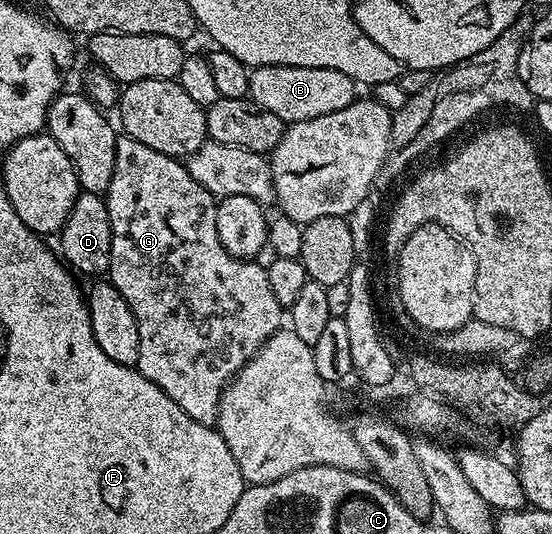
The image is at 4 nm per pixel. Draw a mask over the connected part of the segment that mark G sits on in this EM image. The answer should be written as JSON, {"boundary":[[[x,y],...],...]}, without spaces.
{"boundary":[[[119,137],[116,144],[116,168],[112,172],[112,184],[108,184],[104,197],[108,208],[108,220],[112,224],[112,260],[108,281],[118,289],[120,296],[124,296],[124,300],[128,300],[128,308],[132,308],[136,324],[140,328],[140,360],[136,367],[137,373],[145,376],[147,382],[155,388],[168,392],[168,396],[176,400],[176,404],[184,408],[184,412],[192,416],[194,422],[198,422],[203,428],[213,427],[218,421],[218,408],[222,405],[222,395],[225,394],[227,386],[257,356],[258,349],[284,326],[284,307],[272,292],[266,266],[261,261],[237,258],[228,253],[224,244],[220,244],[220,236],[216,232],[218,202],[214,195],[208,193],[200,184],[196,184],[196,180],[192,180],[192,176],[179,159],[164,156],[164,152],[156,152],[156,148],[140,144],[140,140]]]}

